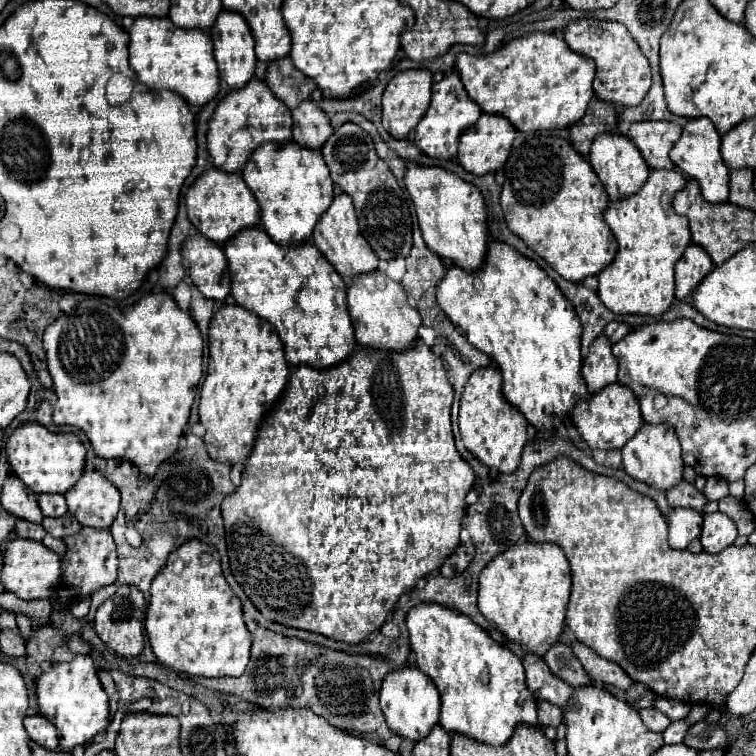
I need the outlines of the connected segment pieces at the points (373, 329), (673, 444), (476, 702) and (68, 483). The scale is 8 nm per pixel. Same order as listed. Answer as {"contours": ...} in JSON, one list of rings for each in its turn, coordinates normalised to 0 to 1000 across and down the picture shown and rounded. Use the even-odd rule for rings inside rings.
{"contours":[[[[503,357],[466,370],[466,378],[460,381],[460,405],[471,450],[481,460],[537,466],[553,450],[553,434],[558,429],[553,410],[540,399],[540,389],[534,386],[532,376],[516,370]]],[[[852,561],[844,577],[839,577],[839,582],[833,582],[833,587],[828,587],[828,593],[823,595],[823,606],[825,606],[825,622],[839,635],[865,643],[868,648],[884,651],[902,635],[905,611],[899,603],[899,585],[892,577],[892,569],[881,561]]],[[[556,799],[537,815],[550,881],[577,905],[585,921],[582,960],[593,971],[611,971],[638,984],[664,987],[688,958],[714,963],[709,921],[696,907],[690,873],[669,854],[653,849],[646,836],[606,810],[590,810],[579,799]]],[[[37,558],[16,571],[8,585],[16,624],[45,653],[87,653],[111,624],[111,587],[98,574],[69,574],[48,558]]]]}

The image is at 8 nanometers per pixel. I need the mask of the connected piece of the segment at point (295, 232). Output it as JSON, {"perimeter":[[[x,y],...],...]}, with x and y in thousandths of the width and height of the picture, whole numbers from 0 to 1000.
{"perimeter":[[[389,188],[376,190],[373,196],[365,190],[347,190],[328,212],[320,233],[325,243],[331,243],[331,251],[347,275],[347,299],[354,312],[373,325],[407,320],[421,288],[442,265],[442,243],[426,204]]]}

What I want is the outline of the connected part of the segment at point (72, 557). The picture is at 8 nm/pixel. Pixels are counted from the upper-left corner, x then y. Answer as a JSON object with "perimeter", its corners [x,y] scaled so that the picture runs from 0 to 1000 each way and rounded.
{"perimeter":[[[108,698],[98,709],[85,709],[82,717],[87,720],[87,733],[82,741],[82,770],[95,783],[98,791],[116,791],[132,778],[151,772],[156,762],[156,728],[143,701],[130,698]]]}

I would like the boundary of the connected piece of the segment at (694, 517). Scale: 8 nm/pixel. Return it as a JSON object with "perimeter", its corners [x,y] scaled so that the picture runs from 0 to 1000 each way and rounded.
{"perimeter":[[[892,672],[884,680],[884,701],[886,701],[886,722],[892,728],[905,728],[910,720],[921,712],[926,712],[929,704],[929,683],[918,675],[907,672]]]}

